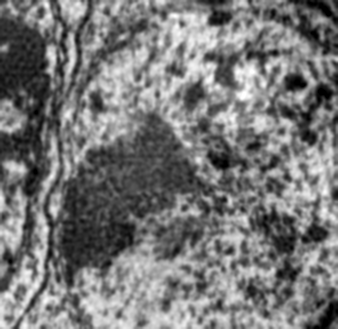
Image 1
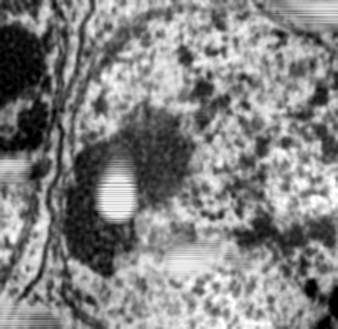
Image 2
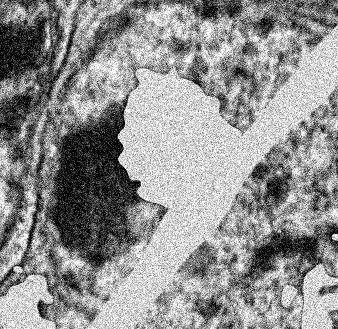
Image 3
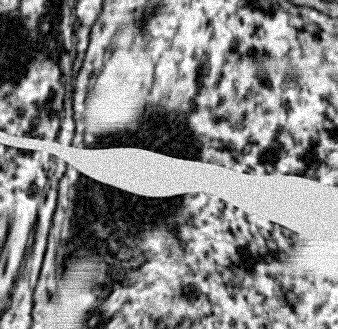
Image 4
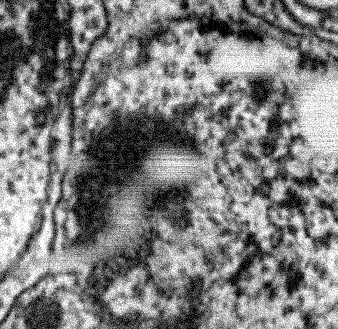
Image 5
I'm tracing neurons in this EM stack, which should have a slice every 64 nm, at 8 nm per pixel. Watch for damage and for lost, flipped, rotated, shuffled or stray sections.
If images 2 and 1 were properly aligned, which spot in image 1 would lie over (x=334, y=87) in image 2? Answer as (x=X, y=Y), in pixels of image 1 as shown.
(x=336, y=85)

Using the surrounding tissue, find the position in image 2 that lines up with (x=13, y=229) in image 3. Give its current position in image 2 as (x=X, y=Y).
(x=28, y=243)

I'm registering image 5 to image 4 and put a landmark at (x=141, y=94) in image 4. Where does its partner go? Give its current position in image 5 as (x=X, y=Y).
(x=138, y=103)

